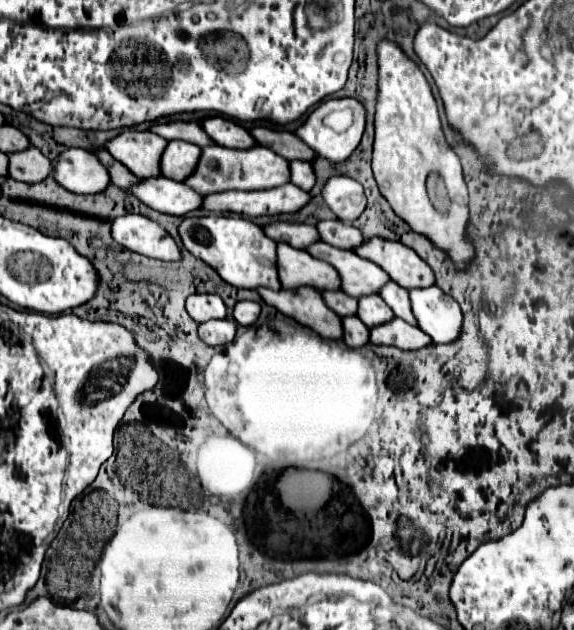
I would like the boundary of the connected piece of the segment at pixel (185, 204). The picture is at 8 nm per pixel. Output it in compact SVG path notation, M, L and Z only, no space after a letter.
M155 176L145 180L137 178L137 182L131 184L127 192L137 196L149 208L173 216L183 216L201 206L201 196L197 192L165 176Z

